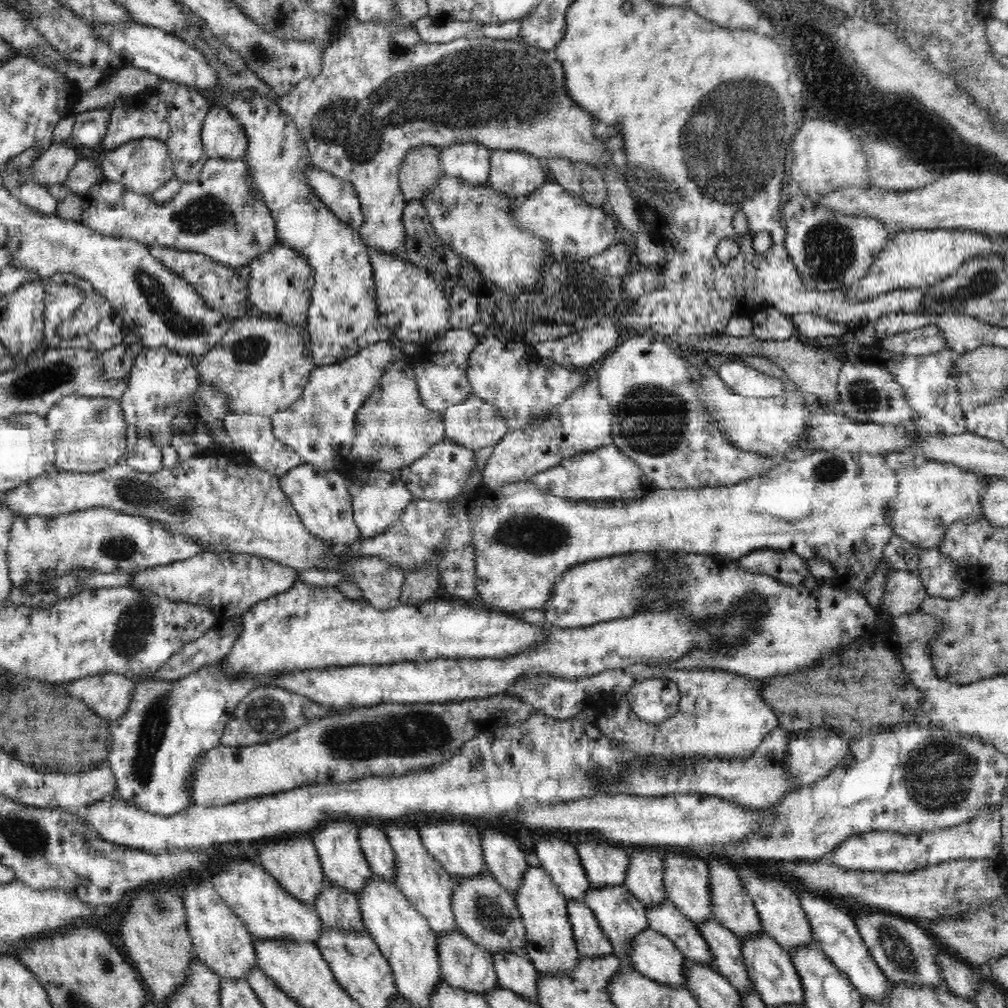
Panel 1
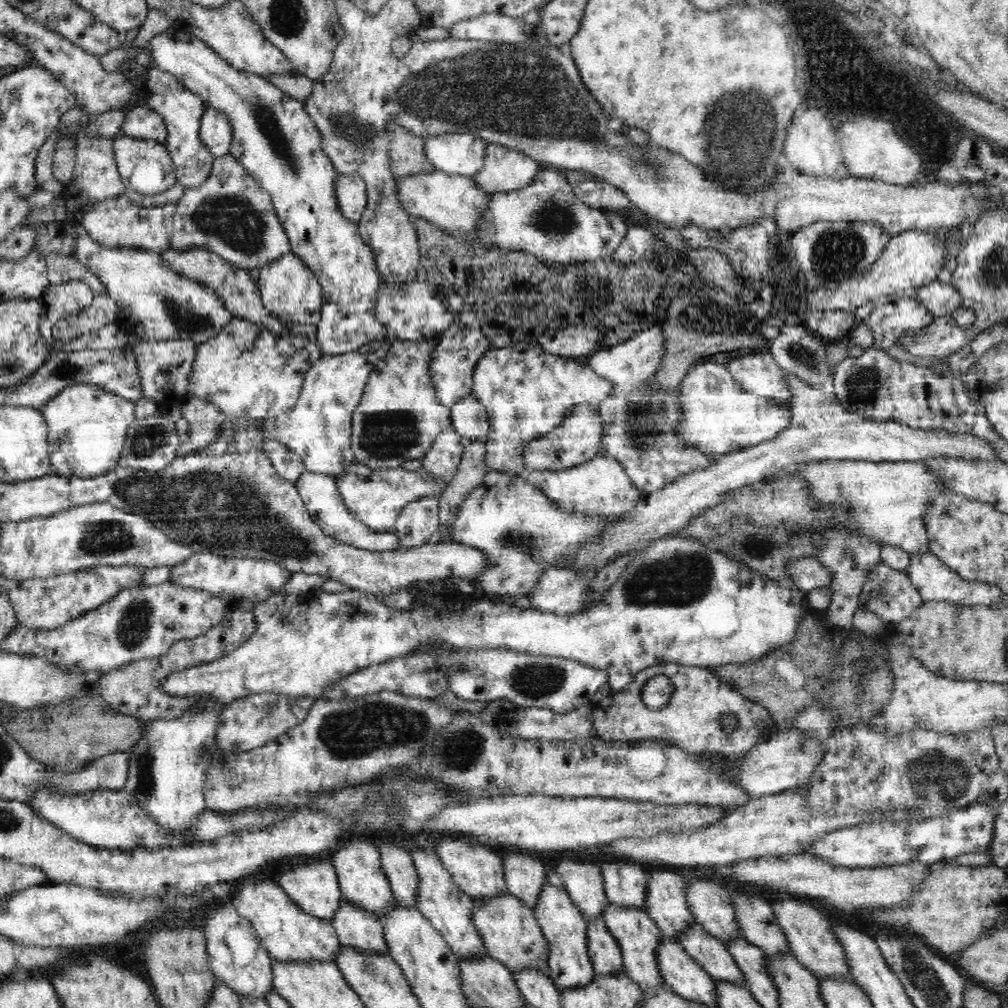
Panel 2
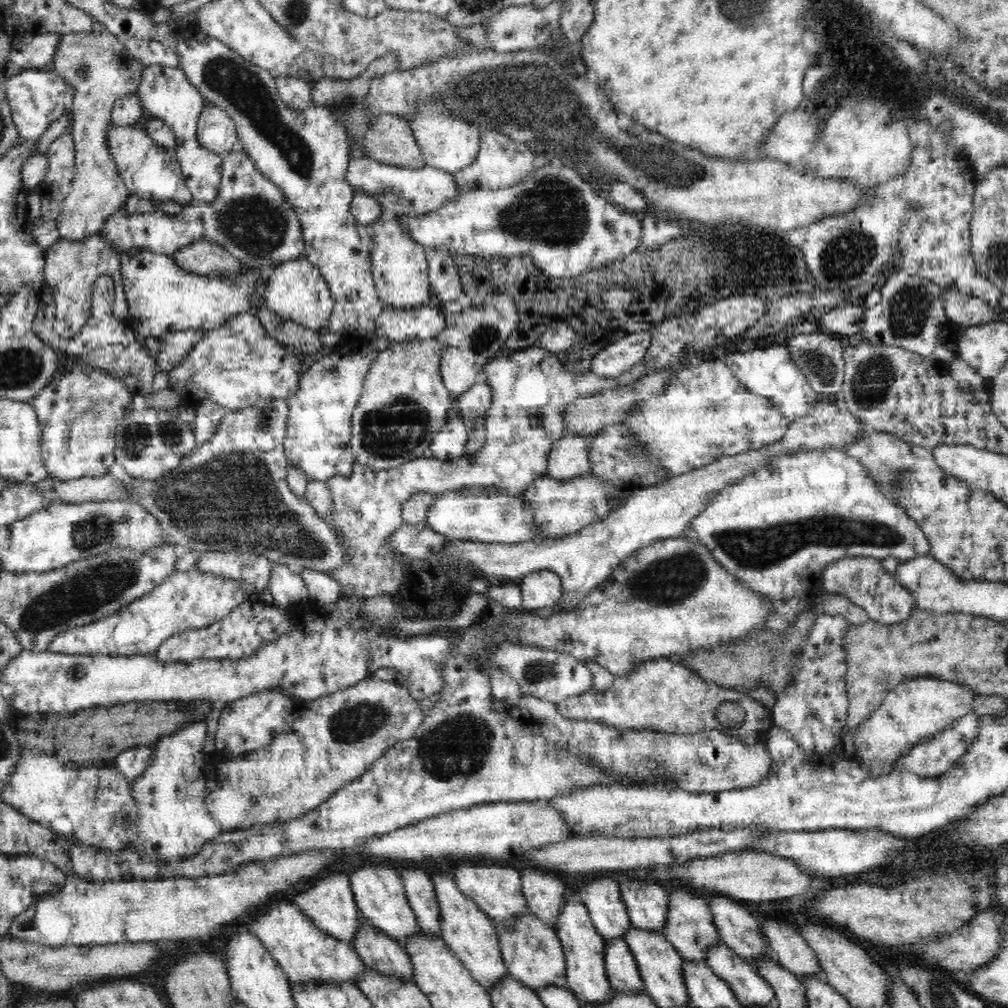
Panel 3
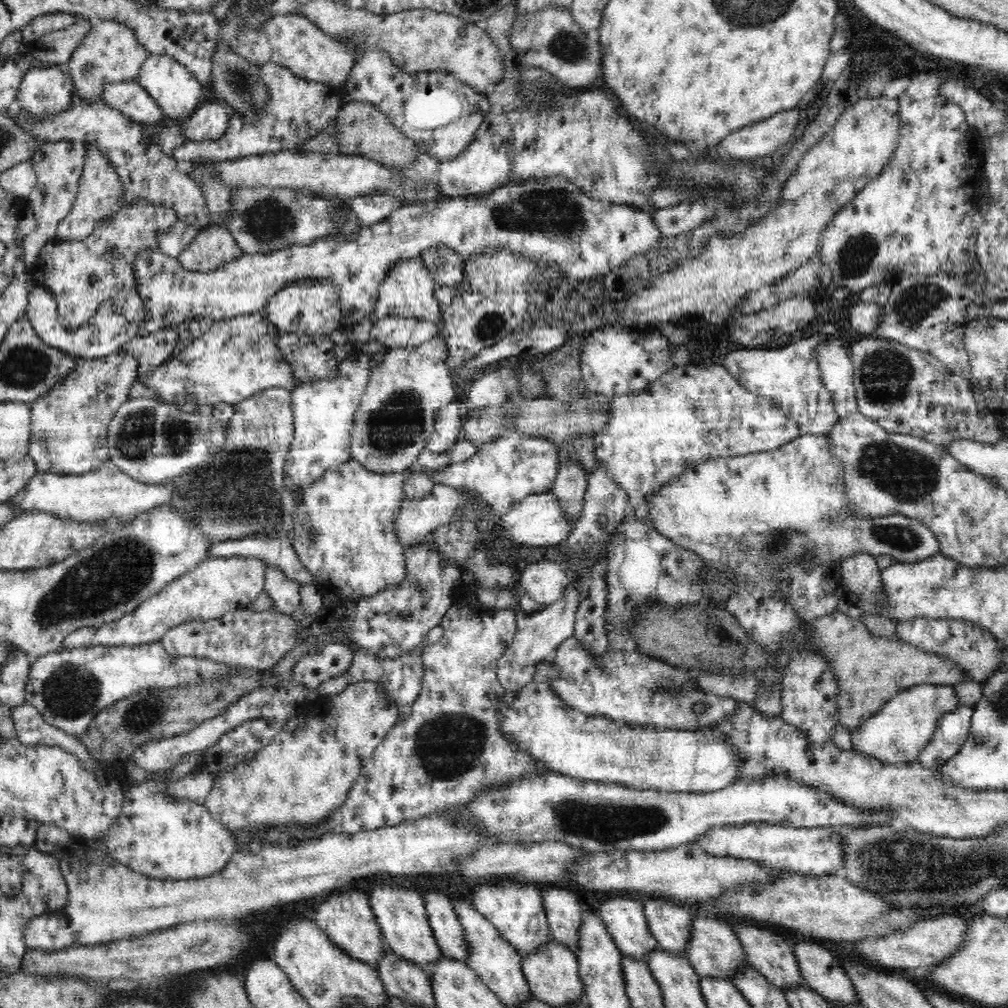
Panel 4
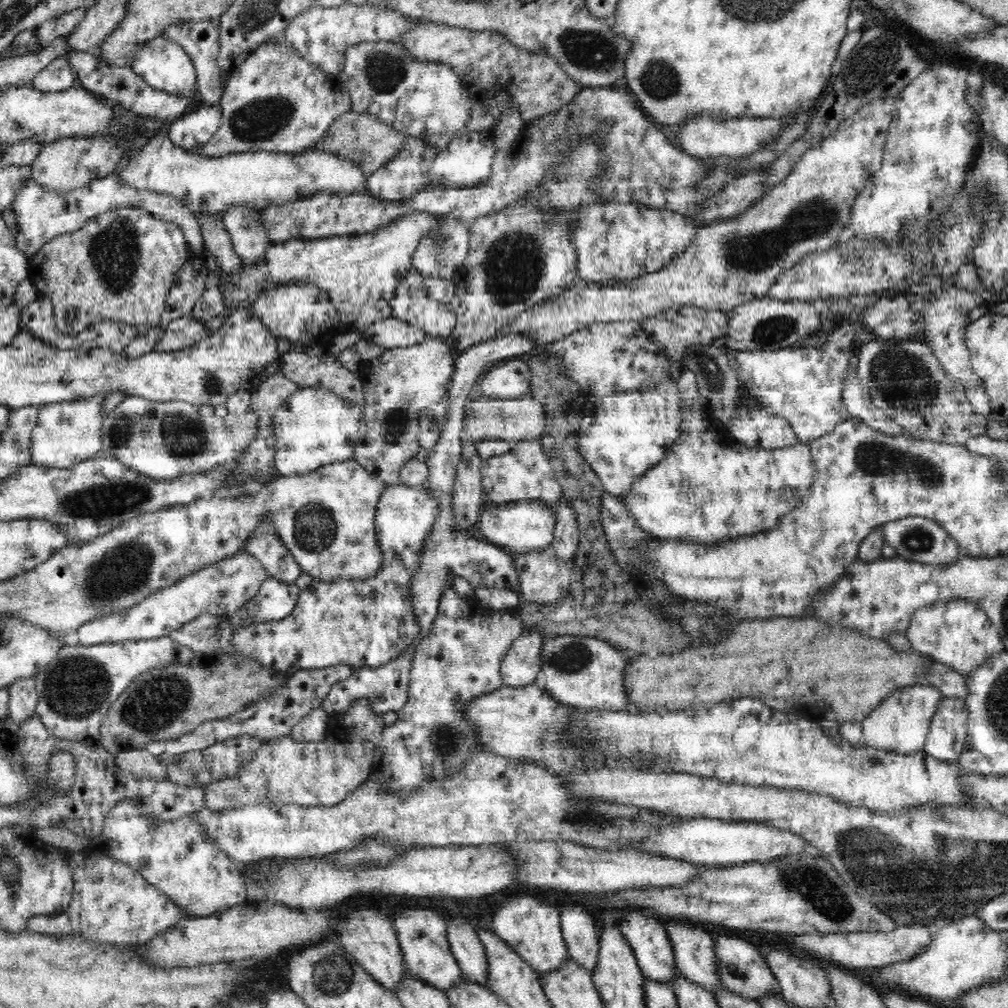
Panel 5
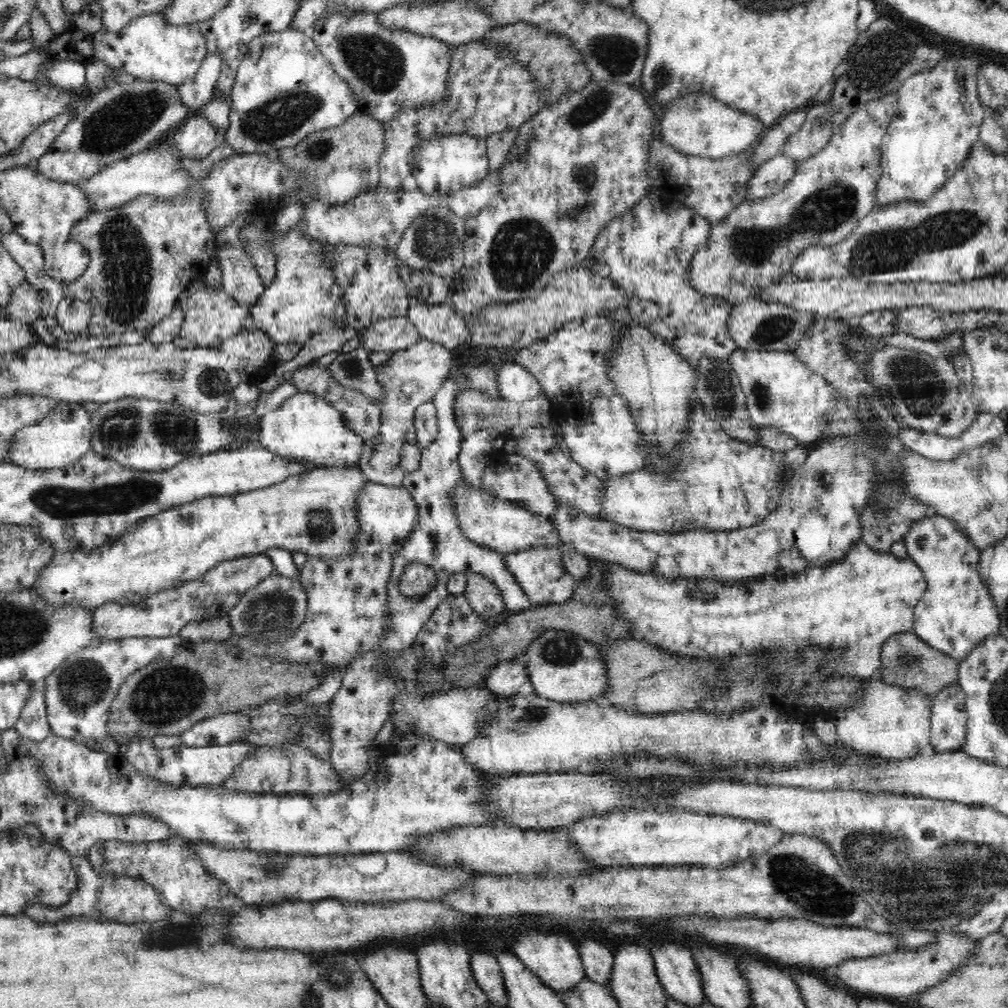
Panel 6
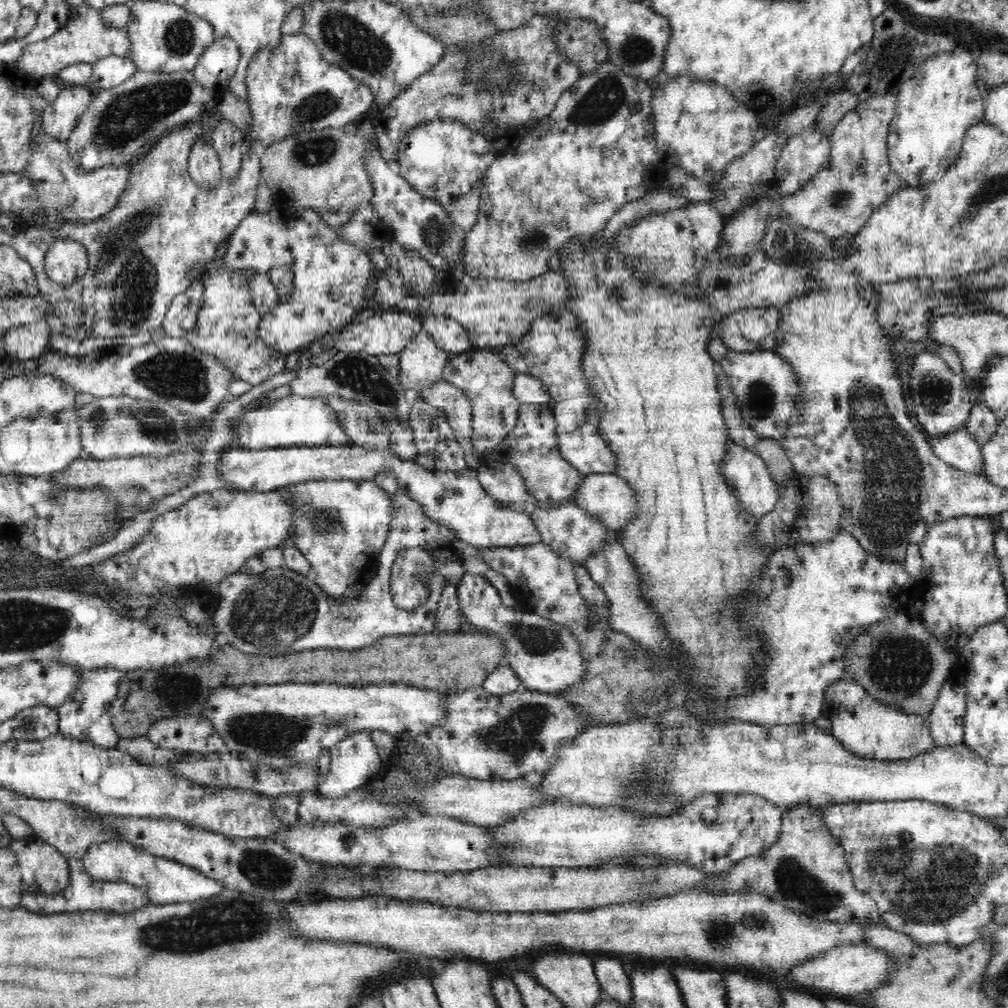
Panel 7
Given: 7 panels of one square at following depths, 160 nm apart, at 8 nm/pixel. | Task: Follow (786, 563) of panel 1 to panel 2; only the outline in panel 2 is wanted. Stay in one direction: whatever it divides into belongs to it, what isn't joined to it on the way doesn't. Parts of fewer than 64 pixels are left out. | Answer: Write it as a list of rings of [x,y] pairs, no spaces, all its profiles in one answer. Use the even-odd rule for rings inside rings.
[[[812,557],[790,559],[785,570],[791,576],[795,588],[805,594],[820,587],[828,587],[831,583],[831,572],[822,562]]]

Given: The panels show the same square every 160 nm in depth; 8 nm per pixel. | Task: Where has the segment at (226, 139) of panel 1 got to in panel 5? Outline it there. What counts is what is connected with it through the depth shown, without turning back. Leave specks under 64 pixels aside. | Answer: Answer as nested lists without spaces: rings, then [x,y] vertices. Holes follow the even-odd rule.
[[[201,104],[194,112],[184,113],[170,126],[171,142],[186,152],[200,150],[216,134],[222,124],[219,106]]]

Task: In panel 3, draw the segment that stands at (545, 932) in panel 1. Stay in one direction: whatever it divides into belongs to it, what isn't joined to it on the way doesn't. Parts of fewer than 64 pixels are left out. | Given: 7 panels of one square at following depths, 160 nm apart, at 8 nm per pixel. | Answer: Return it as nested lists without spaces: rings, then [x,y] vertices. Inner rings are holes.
[[[573,894],[564,902],[555,924],[557,937],[560,939],[564,955],[566,955],[566,976],[561,985],[570,989],[581,1002],[600,1004],[613,995],[613,988],[606,975],[604,965],[605,942],[598,934],[590,920],[588,908],[580,900],[579,894]]]

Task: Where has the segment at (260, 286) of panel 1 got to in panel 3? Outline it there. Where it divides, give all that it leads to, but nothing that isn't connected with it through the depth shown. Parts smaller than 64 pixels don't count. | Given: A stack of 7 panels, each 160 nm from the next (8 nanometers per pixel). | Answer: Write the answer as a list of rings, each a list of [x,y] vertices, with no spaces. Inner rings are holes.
[[[302,256],[277,263],[277,267],[267,280],[265,303],[272,312],[285,321],[294,321],[296,324],[308,327],[311,331],[319,331],[327,326],[334,301],[330,287],[319,268]]]

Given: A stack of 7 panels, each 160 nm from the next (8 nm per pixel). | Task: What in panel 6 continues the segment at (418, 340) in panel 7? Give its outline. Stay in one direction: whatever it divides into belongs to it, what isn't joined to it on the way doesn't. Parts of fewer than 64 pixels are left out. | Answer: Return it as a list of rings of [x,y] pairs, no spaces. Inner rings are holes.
[[[421,339],[409,348],[390,354],[390,360],[375,368],[383,395],[376,406],[381,411],[380,434],[365,440],[359,458],[359,467],[369,482],[390,487],[403,486],[406,472],[400,465],[402,446],[413,437],[416,410],[426,402],[432,402],[443,383],[450,379],[452,352],[444,345]]]

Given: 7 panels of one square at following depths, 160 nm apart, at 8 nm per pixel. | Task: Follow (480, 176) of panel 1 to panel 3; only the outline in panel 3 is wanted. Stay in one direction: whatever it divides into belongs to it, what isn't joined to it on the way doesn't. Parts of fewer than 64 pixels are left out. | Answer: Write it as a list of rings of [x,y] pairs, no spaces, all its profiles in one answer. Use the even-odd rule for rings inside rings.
[[[435,100],[422,102],[414,116],[410,118],[408,125],[412,129],[414,138],[421,149],[424,162],[432,168],[443,170],[454,174],[460,172],[466,166],[474,162],[480,147],[481,129],[479,124],[472,124],[467,120],[462,120],[461,116],[456,116],[448,110],[442,103]]]

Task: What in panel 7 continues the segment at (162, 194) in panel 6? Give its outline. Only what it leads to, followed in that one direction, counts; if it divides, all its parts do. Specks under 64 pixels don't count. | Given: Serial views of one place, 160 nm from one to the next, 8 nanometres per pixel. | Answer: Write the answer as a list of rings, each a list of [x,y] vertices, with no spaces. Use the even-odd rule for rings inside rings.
[[[42,130],[38,134],[37,145],[30,152],[28,166],[23,172],[38,191],[38,202],[34,208],[38,222],[33,222],[33,214],[30,221],[18,219],[17,228],[20,232],[25,231],[28,226],[43,228],[50,217],[56,217],[56,221],[60,221],[64,226],[68,223],[88,224],[104,216],[118,204],[122,192],[126,190],[132,172],[132,162],[123,164],[122,167],[111,166],[93,172],[86,171],[74,164],[68,152],[67,141],[50,139]]]

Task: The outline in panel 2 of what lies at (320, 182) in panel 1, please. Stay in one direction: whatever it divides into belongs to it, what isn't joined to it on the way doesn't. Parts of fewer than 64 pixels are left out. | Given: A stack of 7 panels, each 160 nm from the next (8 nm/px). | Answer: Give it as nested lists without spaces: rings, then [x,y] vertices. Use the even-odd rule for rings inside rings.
[[[340,175],[335,178],[335,193],[342,214],[358,224],[367,203],[366,183],[360,175]]]

